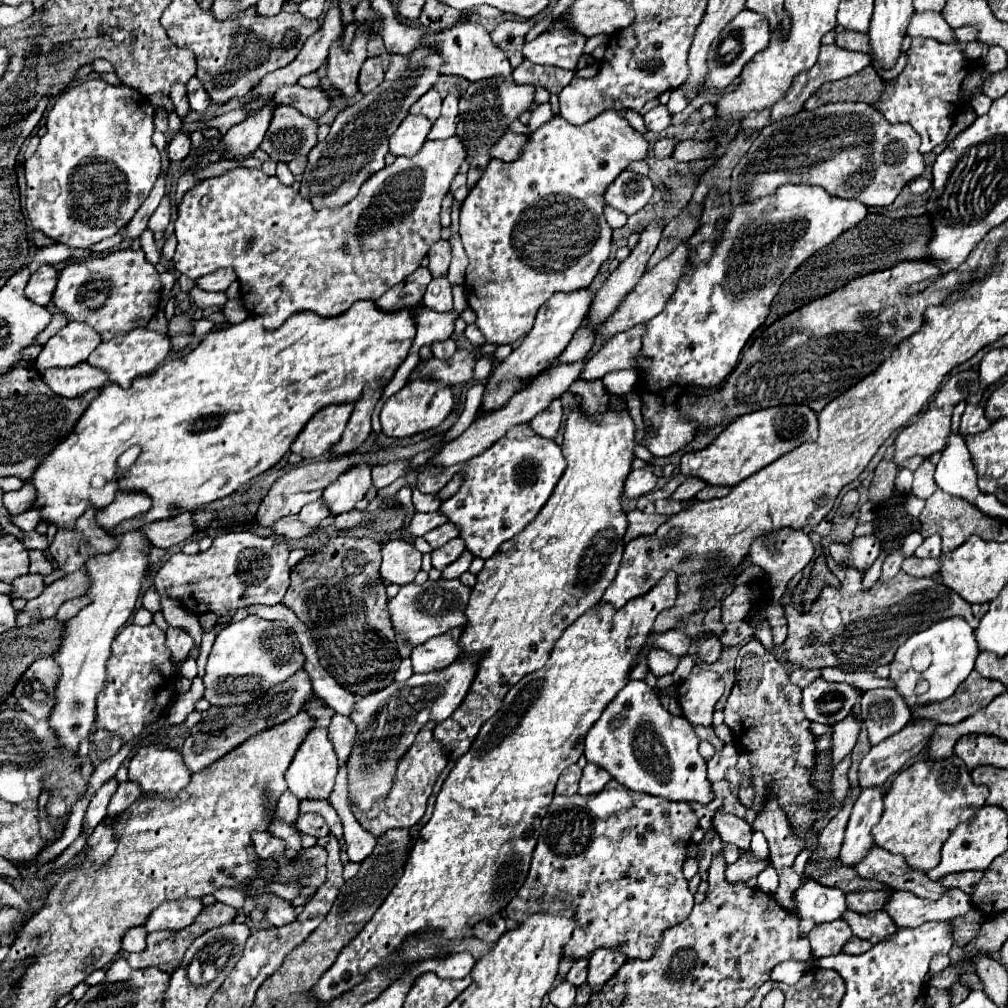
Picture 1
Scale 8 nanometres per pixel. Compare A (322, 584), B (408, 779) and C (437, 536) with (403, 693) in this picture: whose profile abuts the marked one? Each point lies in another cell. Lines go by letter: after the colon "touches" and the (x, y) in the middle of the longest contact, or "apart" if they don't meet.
A: touches (377, 691)
B: touches (396, 769)
C: apart

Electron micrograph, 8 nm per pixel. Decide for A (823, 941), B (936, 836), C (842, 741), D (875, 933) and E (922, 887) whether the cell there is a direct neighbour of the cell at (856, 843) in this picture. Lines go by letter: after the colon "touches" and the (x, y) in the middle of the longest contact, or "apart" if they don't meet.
A: apart
B: touches (878, 821)
C: apart
D: apart
E: touches (864, 855)

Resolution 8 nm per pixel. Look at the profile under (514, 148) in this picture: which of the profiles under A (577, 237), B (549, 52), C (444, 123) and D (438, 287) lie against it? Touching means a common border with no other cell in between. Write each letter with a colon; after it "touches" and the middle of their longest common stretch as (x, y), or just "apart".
A: touches (519, 154)
B: apart
C: apart
D: apart

